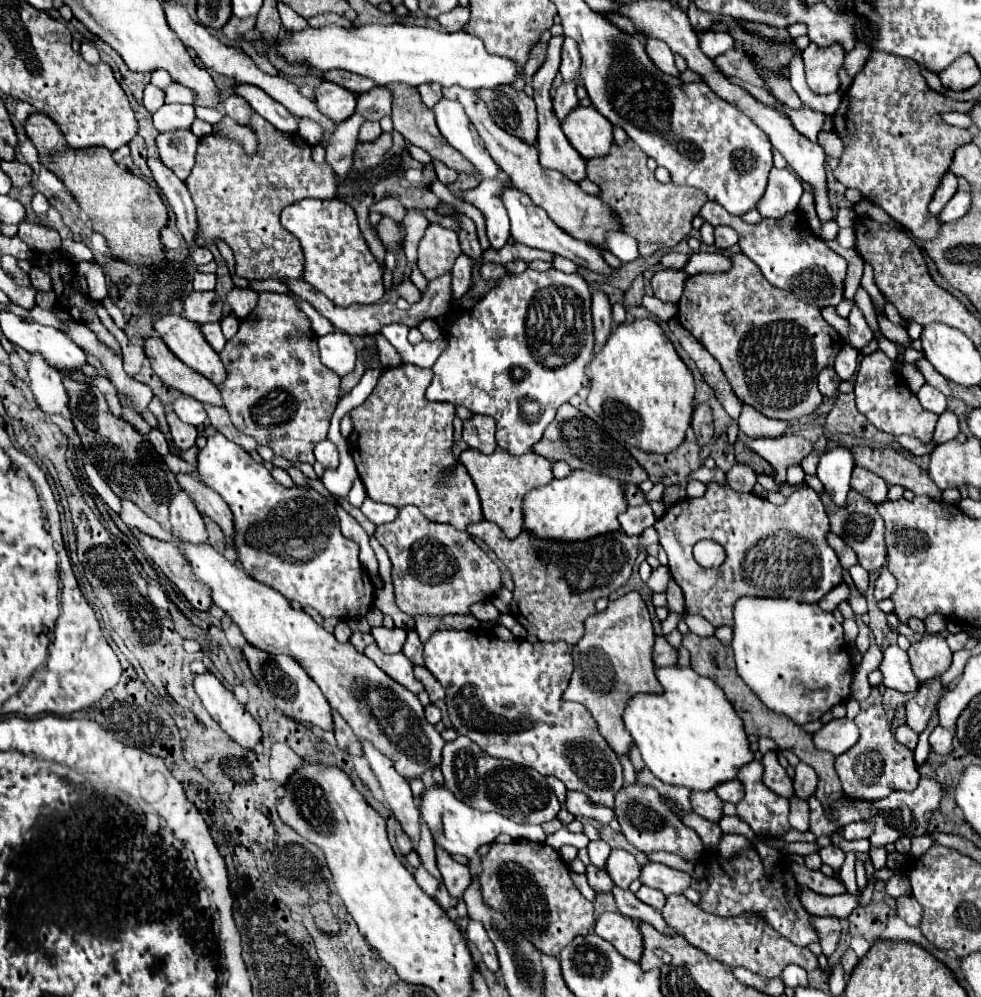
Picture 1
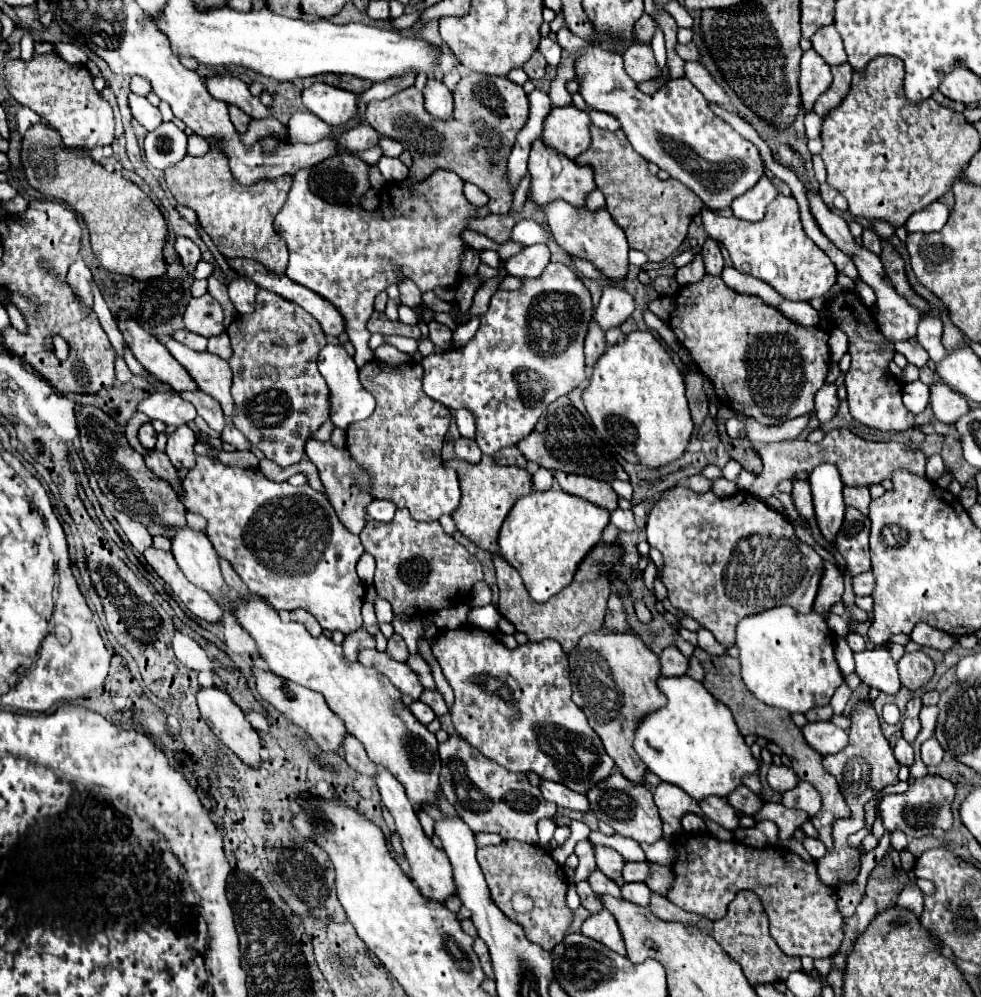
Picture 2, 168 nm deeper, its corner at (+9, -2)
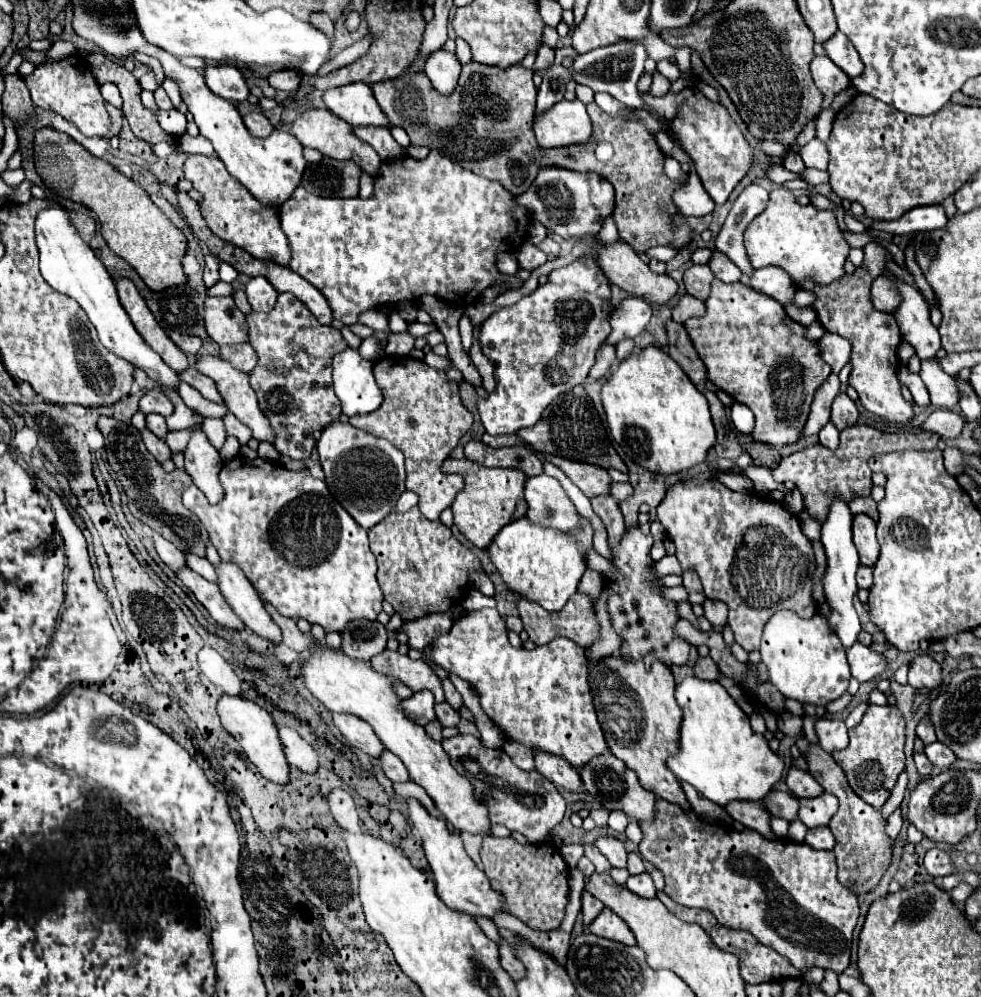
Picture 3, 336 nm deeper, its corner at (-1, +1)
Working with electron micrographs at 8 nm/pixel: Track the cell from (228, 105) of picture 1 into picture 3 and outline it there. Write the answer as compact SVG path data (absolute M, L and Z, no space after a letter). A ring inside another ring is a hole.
M258 111L246 113L246 115L244 115L244 123L246 123L248 131L250 131L254 137L268 137L268 135L274 131L274 127L272 127L272 123L266 119L266 115L262 115L262 113L258 113Z

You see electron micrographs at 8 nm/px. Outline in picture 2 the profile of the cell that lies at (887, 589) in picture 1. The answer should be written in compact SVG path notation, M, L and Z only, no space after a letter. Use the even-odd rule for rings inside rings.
M864 572L852 578L852 588L856 596L870 596L874 590L874 576L872 572Z

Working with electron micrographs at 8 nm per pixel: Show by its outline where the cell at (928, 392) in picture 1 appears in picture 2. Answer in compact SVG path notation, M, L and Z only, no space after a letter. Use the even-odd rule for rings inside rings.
M908 382L902 390L902 402L912 414L924 412L928 406L928 386L924 382Z

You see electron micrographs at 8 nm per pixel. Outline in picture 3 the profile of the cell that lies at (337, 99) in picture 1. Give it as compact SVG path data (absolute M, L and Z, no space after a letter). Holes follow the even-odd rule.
M366 83L342 85L326 89L322 101L328 111L346 121L348 125L388 125L382 109L378 107L372 89Z

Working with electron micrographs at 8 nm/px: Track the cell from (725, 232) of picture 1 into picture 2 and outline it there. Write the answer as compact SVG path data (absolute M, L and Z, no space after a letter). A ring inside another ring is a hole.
M706 240L702 250L700 250L702 258L704 258L704 266L706 266L706 274L712 274L712 276L720 276L722 274L722 268L724 268L724 260L722 260L722 252L718 248L718 242L716 240Z

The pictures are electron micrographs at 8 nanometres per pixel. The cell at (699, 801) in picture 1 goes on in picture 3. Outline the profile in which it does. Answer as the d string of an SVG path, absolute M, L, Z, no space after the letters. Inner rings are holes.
M730 801L724 805L724 809L734 821L740 821L744 827L758 831L766 839L776 839L770 831L770 813L764 811L760 801Z

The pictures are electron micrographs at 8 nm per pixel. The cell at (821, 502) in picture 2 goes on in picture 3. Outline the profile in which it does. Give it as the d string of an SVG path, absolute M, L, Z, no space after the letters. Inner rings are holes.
M836 497L830 505L828 517L822 523L822 539L824 549L826 549L826 557L828 557L828 569L824 573L824 593L828 599L828 605L832 609L832 615L828 617L830 627L836 631L836 635L840 637L842 645L846 649L850 649L850 645L854 645L858 641L858 633L860 633L860 621L856 615L856 609L852 605L852 597L858 591L856 585L856 571L860 565L858 559L858 551L852 543L852 513L848 509L848 503L842 497Z

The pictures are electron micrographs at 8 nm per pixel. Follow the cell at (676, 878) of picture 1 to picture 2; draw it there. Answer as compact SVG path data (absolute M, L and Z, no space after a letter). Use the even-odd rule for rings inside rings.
M626 862L622 870L622 878L626 882L644 882L648 872L650 872L648 862Z

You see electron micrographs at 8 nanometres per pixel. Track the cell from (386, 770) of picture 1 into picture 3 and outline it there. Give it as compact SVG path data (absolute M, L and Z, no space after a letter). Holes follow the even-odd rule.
M406 797L408 803L408 815L410 821L414 825L414 829L418 831L420 839L422 839L422 847L424 847L424 855L430 863L430 869L434 873L434 881L436 881L436 895L454 911L462 911L468 915L484 915L484 917L492 917L498 909L504 907L504 899L498 891L494 891L488 883L488 877L484 875L484 871L480 871L476 867L476 863L466 855L462 839L454 833L450 833L446 829L446 821L430 817L428 811L422 807L422 803L414 797Z

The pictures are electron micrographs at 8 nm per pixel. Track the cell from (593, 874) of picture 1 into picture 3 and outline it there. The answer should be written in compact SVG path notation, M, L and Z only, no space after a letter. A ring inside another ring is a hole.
M584 891L582 893L582 913L584 913L584 925L588 925L600 911L604 909L604 905L602 905L602 901L598 901L598 899L594 899L594 895L592 893L588 893L588 891Z

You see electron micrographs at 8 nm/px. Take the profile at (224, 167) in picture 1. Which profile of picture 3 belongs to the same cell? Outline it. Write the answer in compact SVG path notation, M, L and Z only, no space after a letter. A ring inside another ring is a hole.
M188 155L184 163L184 179L192 183L192 187L202 195L200 211L208 223L208 227L220 239L234 243L254 255L256 259L272 261L276 265L286 267L290 263L290 243L286 241L284 231L280 229L278 209L260 203L238 183L224 167L222 159L216 155Z

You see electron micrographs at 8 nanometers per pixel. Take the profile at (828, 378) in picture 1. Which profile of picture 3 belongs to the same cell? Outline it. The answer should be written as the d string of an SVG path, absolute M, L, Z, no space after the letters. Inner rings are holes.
M838 393L836 399L832 401L832 423L836 425L836 429L842 431L854 425L856 419L858 419L858 409L854 401L846 393Z

